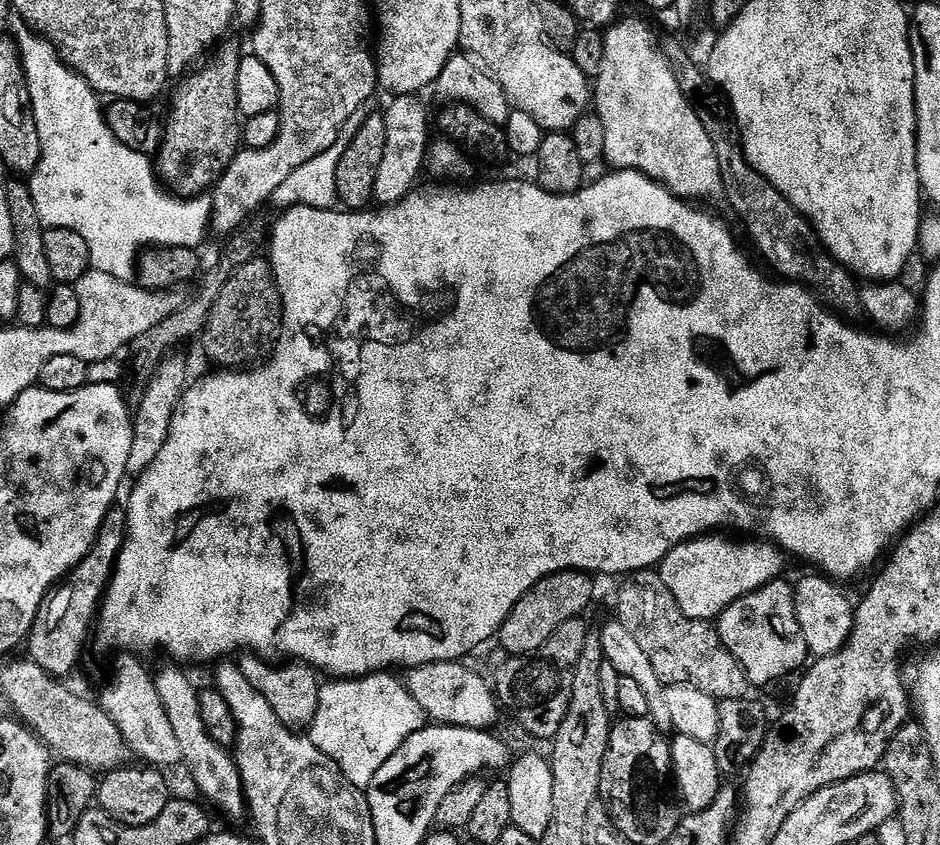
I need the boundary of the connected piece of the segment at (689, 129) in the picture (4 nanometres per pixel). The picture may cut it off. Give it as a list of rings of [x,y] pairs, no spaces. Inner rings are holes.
[[[628,16],[617,19],[603,33],[604,38],[604,61],[600,67],[600,72],[594,78],[594,112],[600,118],[602,126],[605,127],[605,154],[603,159],[612,163],[611,167],[616,170],[627,170],[630,172],[640,172],[644,176],[650,177],[651,180],[656,180],[660,184],[668,188],[676,196],[682,200],[689,202],[704,202],[700,200],[712,200],[715,196],[718,198],[724,196],[724,179],[720,173],[718,166],[718,154],[714,154],[714,142],[710,142],[710,134],[706,134],[706,126],[702,126],[702,122],[698,118],[695,108],[692,106],[691,100],[684,95],[684,91],[680,89],[680,83],[676,77],[676,71],[672,69],[672,64],[668,60],[662,47],[662,40],[656,37],[656,32],[644,20],[639,20],[636,16]]]

